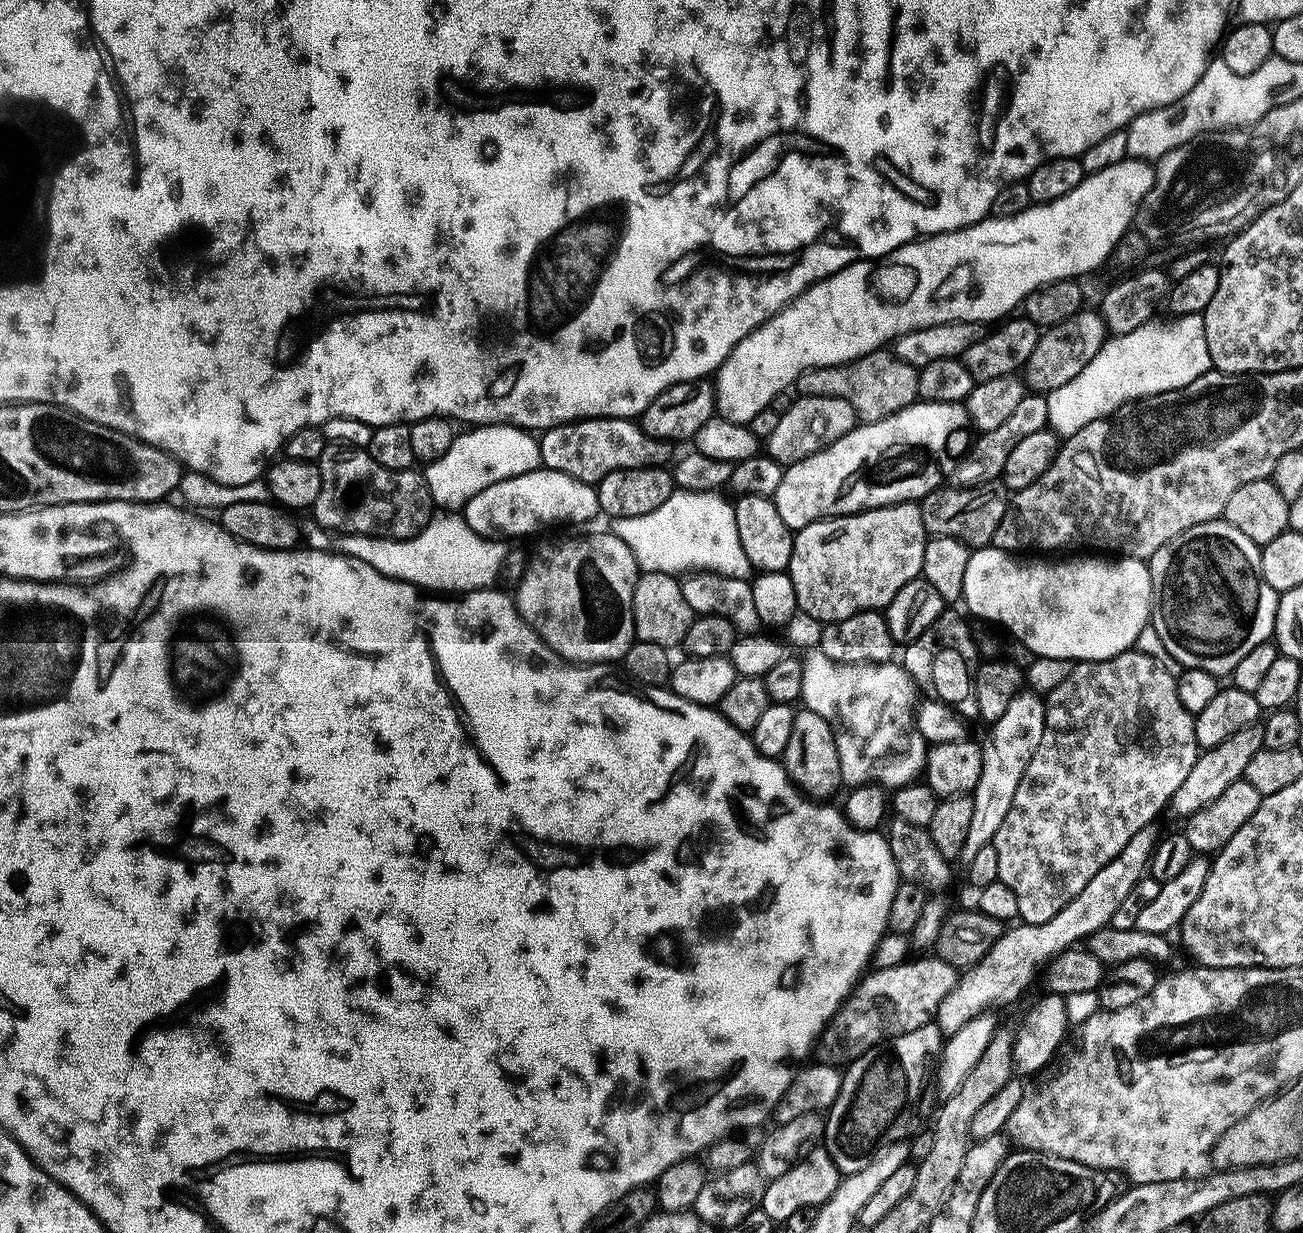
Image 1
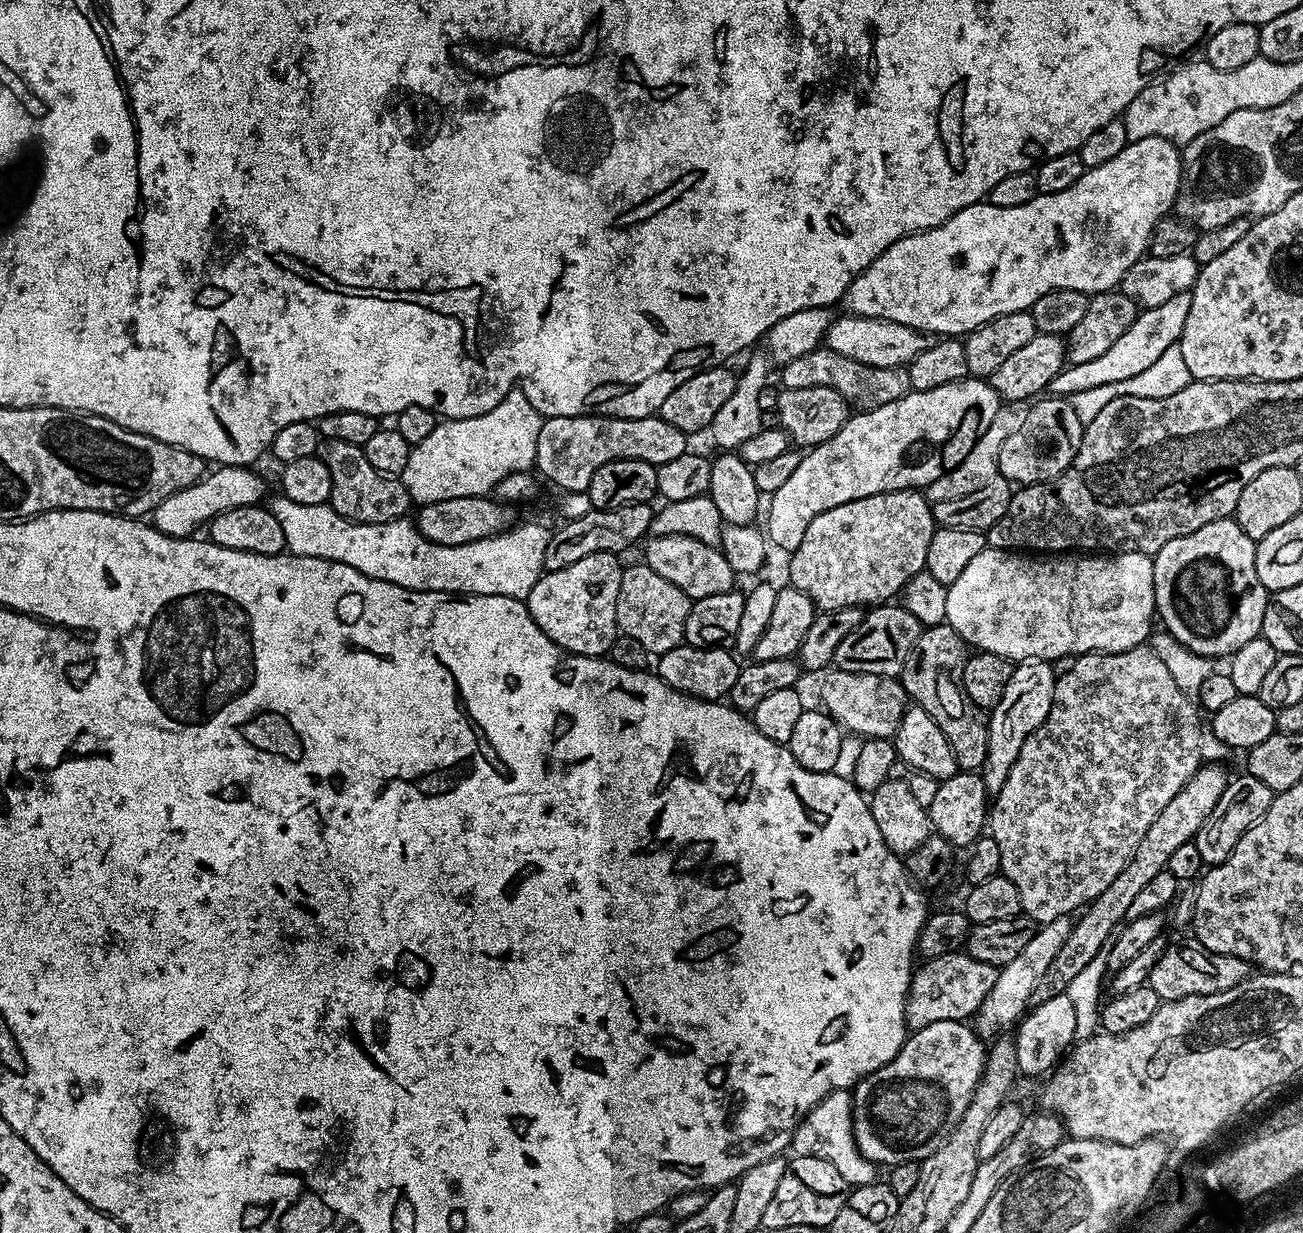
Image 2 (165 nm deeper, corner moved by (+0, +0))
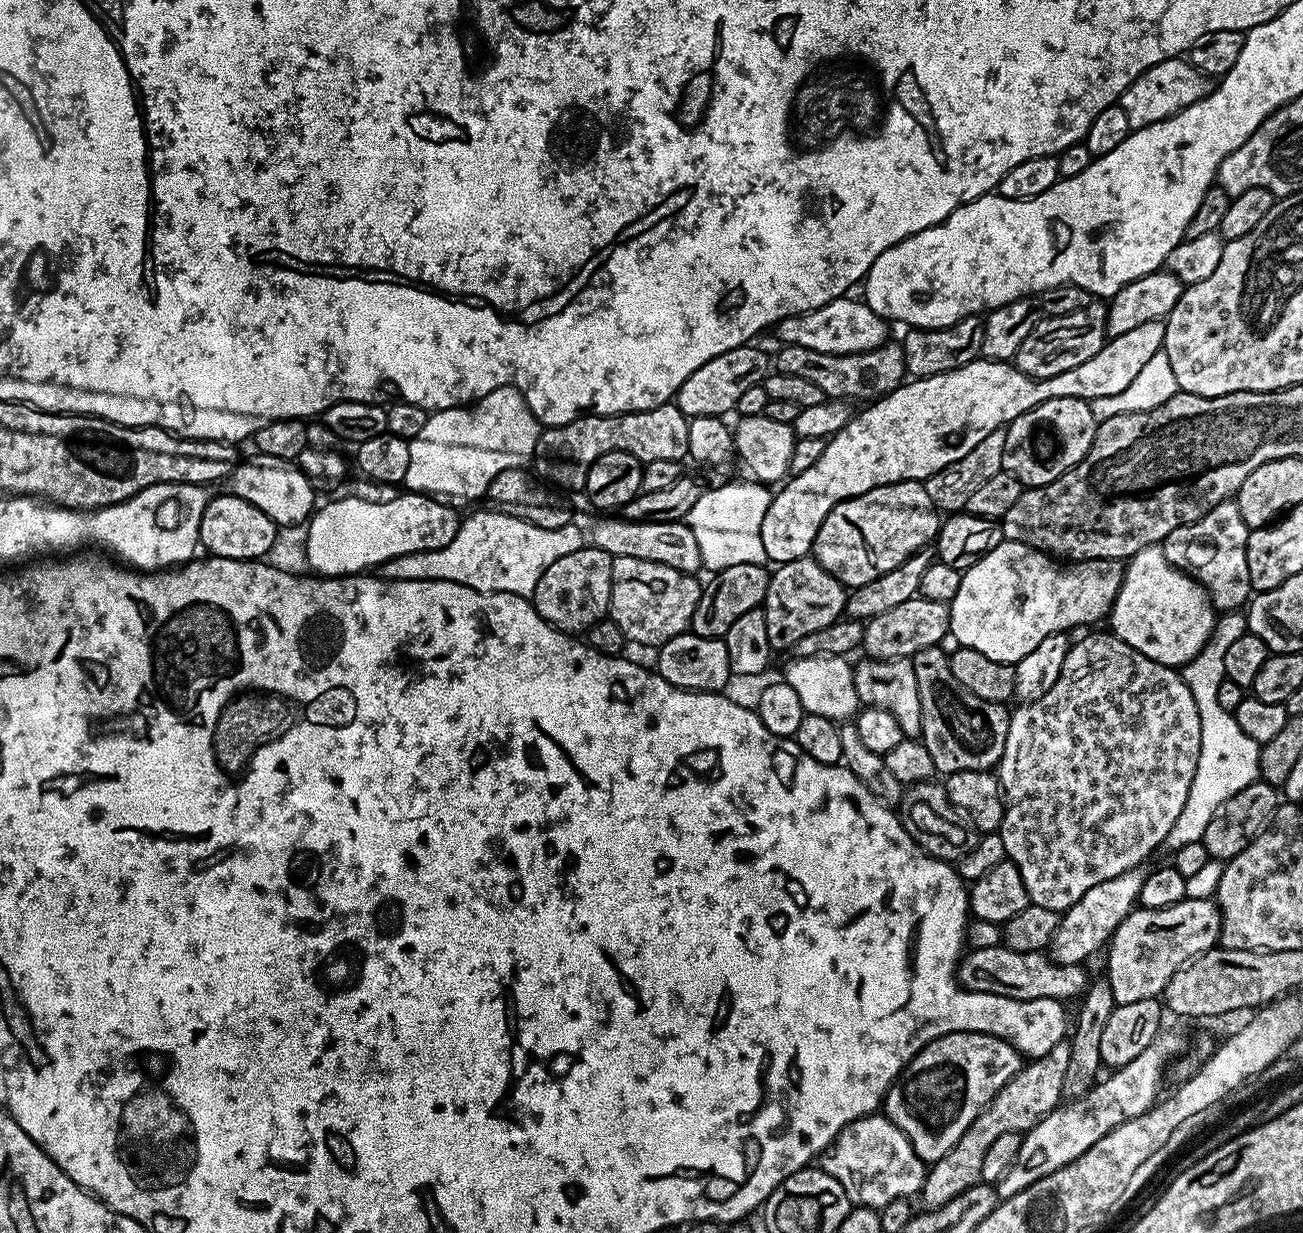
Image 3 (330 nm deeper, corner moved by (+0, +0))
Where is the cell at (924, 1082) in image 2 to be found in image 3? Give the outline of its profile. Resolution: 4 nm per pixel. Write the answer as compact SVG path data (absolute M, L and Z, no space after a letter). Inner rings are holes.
M951 1032L932 1040L908 1063L899 1076L888 1087L882 1105L883 1115L888 1117L902 1134L914 1146L914 1154L925 1162L934 1162L966 1134L970 1122L978 1118L978 1114L1018 1074L1022 1067L1022 1057L1013 1041L1002 1036L991 1036L988 1032Z

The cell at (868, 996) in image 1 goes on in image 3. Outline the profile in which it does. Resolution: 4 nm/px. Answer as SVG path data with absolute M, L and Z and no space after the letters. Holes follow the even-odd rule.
M1006 947L974 948L958 965L958 983L971 992L998 994L1015 1000L1059 1000L1083 997L1090 976L1079 964L1058 964L1044 952L1015 952Z

